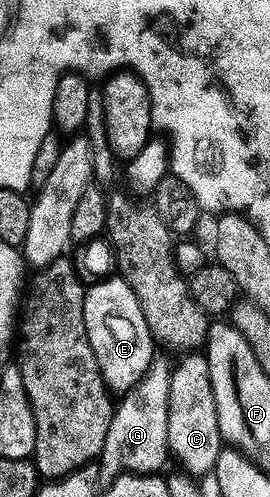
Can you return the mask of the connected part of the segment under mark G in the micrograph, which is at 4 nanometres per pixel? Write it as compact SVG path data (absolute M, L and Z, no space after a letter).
M162 357L155 358L154 364L148 369L148 373L143 379L137 383L131 391L125 392L121 396L120 402L117 404L114 412L114 420L112 421L112 429L108 429L108 441L104 441L104 453L100 460L100 467L110 474L110 477L117 477L119 475L158 475L166 467L166 462L171 462L172 456L170 453L170 446L168 445L168 401L170 400L170 390L172 389L172 367L171 364L166 364Z

